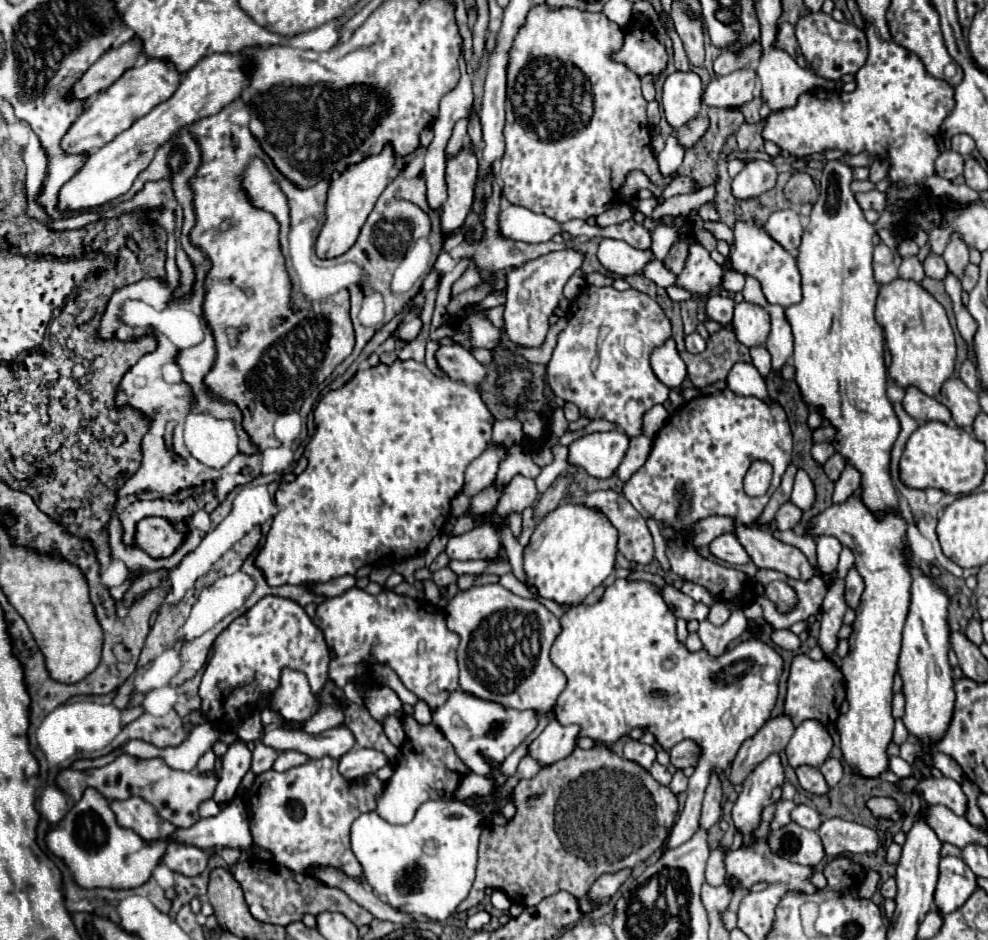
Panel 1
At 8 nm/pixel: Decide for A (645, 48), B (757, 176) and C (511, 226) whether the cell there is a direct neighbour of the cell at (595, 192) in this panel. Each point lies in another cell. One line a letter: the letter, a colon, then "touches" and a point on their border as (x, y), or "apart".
A: touches (623, 63)
B: apart
C: touches (544, 213)

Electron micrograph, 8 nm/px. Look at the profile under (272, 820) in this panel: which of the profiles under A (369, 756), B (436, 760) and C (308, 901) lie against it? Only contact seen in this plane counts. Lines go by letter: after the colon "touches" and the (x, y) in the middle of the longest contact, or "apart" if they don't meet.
A: touches (348, 778)
B: touches (379, 795)
C: touches (288, 868)

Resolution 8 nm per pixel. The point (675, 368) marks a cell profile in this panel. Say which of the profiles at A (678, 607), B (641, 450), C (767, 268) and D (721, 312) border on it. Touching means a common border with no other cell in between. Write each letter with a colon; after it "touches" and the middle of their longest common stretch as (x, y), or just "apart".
A: apart
B: apart
C: apart
D: apart

